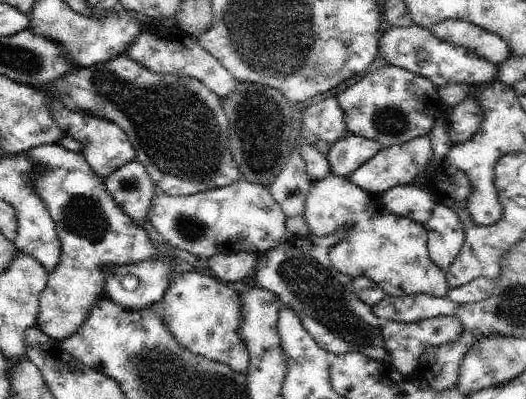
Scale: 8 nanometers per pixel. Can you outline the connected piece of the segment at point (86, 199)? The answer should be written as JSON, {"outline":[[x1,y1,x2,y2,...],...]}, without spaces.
{"outline":[[52,143,40,145,36,148,31,148,26,153,27,157,37,164,39,168,39,178,33,181,33,191,36,193,36,196,44,203,45,209,50,213,52,220,56,227,56,232,58,238,61,240,61,253,60,255,60,264,58,268,49,275,49,281,47,287,44,289,40,299,40,310,37,318,38,328,49,338,62,342,68,340,68,337,72,337,79,330,80,327,84,326,86,319,89,319,91,315,91,310,95,305,95,302,101,297,101,294,105,291,105,268,112,268,113,266,130,266,134,263,144,262,144,261,157,261,160,259,160,253,154,247,153,242,150,240,146,229,140,224,136,223,132,217,129,217,113,200,112,197,107,193,106,187,104,186,104,178,98,176,91,168,90,165,86,162,82,152,72,152,68,149,65,149,60,143]]}

